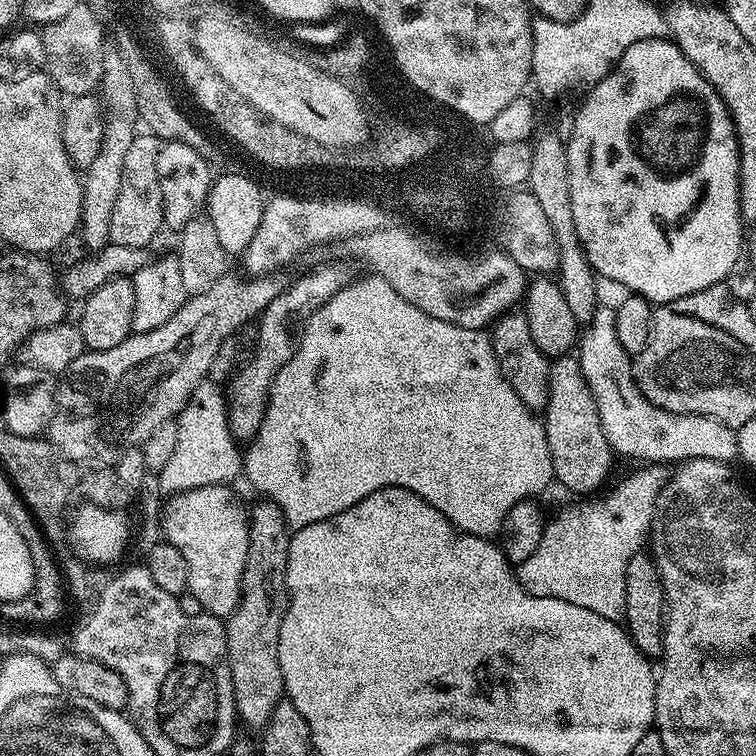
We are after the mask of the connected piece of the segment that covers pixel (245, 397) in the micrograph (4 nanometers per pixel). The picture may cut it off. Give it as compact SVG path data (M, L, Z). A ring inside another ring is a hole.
M324 264L321 268L312 268L305 276L297 278L293 284L289 283L266 306L266 310L259 317L260 337L256 340L256 349L252 352L252 357L243 364L242 367L231 377L226 388L226 399L228 402L228 425L237 441L250 442L258 434L262 426L262 418L266 414L268 405L268 395L272 389L274 378L286 362L292 360L292 356L298 350L302 342L304 327L308 325L308 320L320 307L338 290L342 290L347 284L353 283L354 275L344 264Z

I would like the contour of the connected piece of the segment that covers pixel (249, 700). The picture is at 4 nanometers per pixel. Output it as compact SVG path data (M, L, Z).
M257 499L256 505L251 505L248 514L248 557L246 570L242 578L240 604L232 615L227 617L226 642L228 643L228 665L232 675L232 689L236 714L241 725L248 728L263 730L268 725L270 714L274 714L274 706L285 699L282 666L278 666L278 634L282 630L282 618L288 609L288 579L286 566L288 565L288 542L290 529L282 510L272 500Z

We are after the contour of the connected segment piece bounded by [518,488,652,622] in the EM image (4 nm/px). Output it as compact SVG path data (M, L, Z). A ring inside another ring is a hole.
M620 488L620 492L612 496L605 491L601 500L572 504L553 520L551 517L544 525L538 550L518 566L521 588L538 598L558 598L594 610L594 614L602 614L607 620L623 621L620 604L626 606L624 560L630 562L630 557L628 552L616 552L616 548L612 548L612 524L632 524L632 532L647 533L652 527L652 517L648 512L616 512L612 504L620 504L620 496L628 496L628 492ZM608 548L612 548L612 552L608 552ZM596 576L600 576L600 580L596 580ZM608 576L612 576L612 580L608 580Z

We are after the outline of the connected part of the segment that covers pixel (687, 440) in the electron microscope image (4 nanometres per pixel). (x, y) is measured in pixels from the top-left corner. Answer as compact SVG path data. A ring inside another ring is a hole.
M597 307L585 328L588 329L585 332L583 329L578 336L580 369L594 394L602 434L606 434L606 442L610 442L617 457L634 456L638 462L654 464L710 458L731 465L732 459L737 459L737 429L702 414L664 410L640 393L634 375L633 357L618 340L615 307Z

